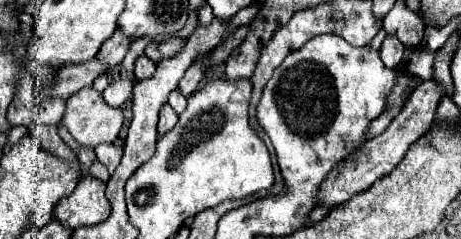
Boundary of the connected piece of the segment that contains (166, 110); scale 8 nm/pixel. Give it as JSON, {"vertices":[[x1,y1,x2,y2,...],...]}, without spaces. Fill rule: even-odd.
{"vertices":[[165,103,163,107,161,107,161,117,159,117,159,125,157,125,157,129,159,129,159,135,163,135,163,133,167,133,169,129,173,129,175,127,175,123,177,123,177,113,173,113,173,109,171,109,171,105,169,103]]}

